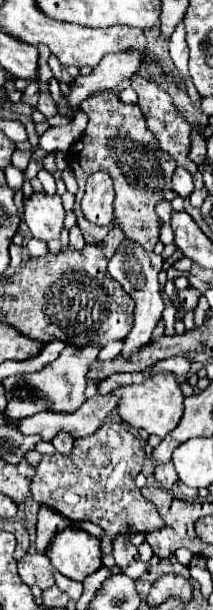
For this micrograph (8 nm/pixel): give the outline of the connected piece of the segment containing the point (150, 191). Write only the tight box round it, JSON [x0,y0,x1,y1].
[68,91,178,251]

